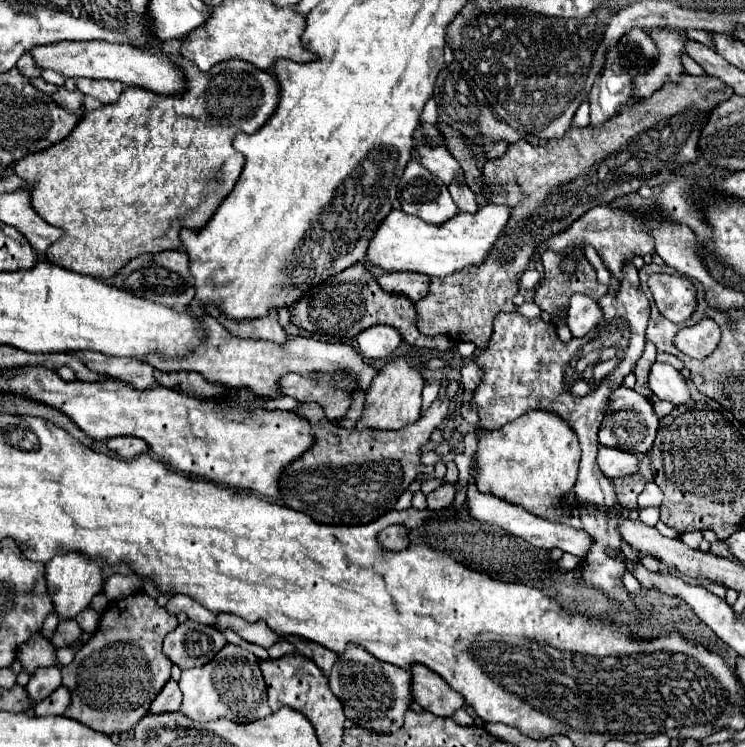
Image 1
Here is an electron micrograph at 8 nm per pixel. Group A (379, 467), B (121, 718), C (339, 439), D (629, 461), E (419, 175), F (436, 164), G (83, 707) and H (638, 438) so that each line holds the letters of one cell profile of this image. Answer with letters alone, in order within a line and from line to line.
A C
B G
D
E
F
H

